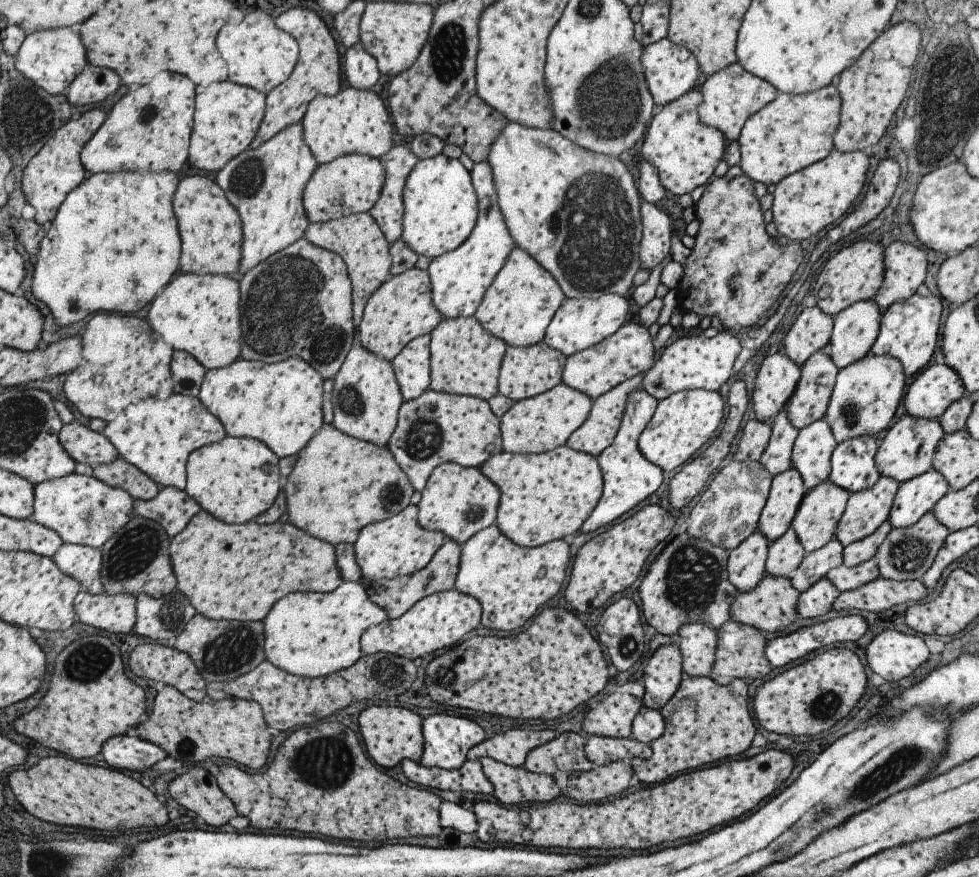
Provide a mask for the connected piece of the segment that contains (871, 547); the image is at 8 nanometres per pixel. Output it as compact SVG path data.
M886 520L871 535L845 546L843 564L847 567L856 567L860 563L874 558L878 548L892 529L890 521Z

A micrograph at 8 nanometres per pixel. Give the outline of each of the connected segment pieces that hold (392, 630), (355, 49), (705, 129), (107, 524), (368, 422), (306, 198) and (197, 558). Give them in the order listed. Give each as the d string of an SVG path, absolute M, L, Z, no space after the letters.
M455 588L428 595L413 604L397 619L388 619L368 627L361 636L361 651L364 655L377 652L390 653L413 660L426 656L440 648L452 648L468 632L481 624L483 613L480 602L472 595L458 592Z
M360 41L347 48L344 56L344 76L351 87L371 89L378 82L380 74L377 60L366 52Z
M701 89L684 93L676 100L665 104L649 122L648 132L637 147L638 159L650 161L659 172L662 186L678 196L690 194L694 188L704 186L714 174L718 162L722 160L728 141L717 128L704 124L699 119L698 105L703 101Z
M69 474L34 487L34 512L30 520L55 530L64 543L101 546L134 517L134 498L121 488L104 484L94 476Z
M358 328L352 348L334 377L331 401L334 411L332 426L351 437L387 446L397 427L399 409L405 400L393 364L363 347Z
M352 153L319 164L303 192L303 205L310 223L325 223L346 215L365 213L380 198L385 170L379 159Z
M201 510L197 515L193 516L193 519L190 520L188 526L182 532L171 537L169 555L171 563L173 564L174 574L177 578L176 589L180 590L180 592L186 596L186 598L194 605L194 608L198 613L216 620L224 619L246 622L253 622L254 620L262 621L270 611L270 608L274 605L274 602L280 600L282 596L290 594L290 592L297 592L298 590L304 592L306 592L306 590L314 590L314 592L318 593L329 593L336 590L336 588L344 582L337 565L335 545L318 540L318 538L306 534L306 532L299 528L294 528L290 522L285 524L278 522L268 525L260 524L252 520L248 523L237 525L236 523L230 524L220 521L214 518L210 513Z

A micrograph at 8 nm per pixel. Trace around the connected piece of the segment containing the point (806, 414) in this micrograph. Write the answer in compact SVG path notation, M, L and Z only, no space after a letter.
M822 351L815 352L801 366L800 380L785 408L798 430L825 418L838 371L834 361Z

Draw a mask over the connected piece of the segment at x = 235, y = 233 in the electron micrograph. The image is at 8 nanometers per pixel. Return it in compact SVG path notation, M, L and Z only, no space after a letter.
M188 176L178 184L174 194L174 212L182 236L180 270L197 275L230 275L238 277L241 268L243 222L238 209L230 204L226 193L206 176Z

